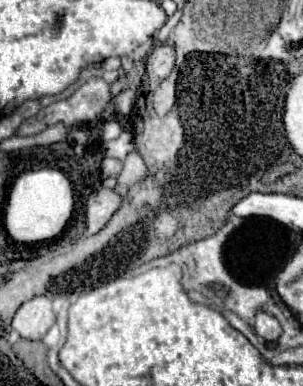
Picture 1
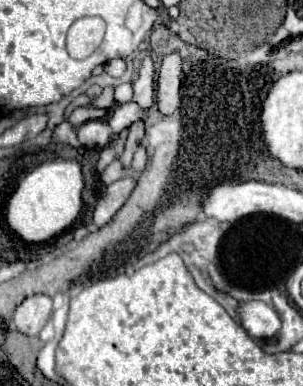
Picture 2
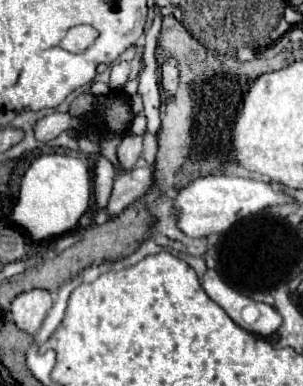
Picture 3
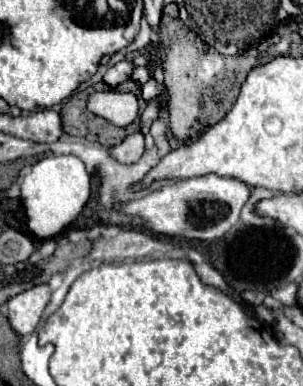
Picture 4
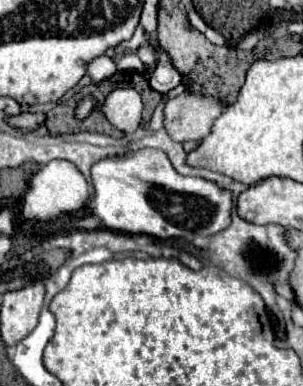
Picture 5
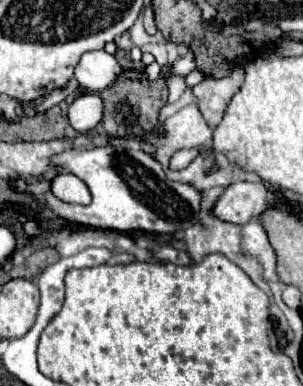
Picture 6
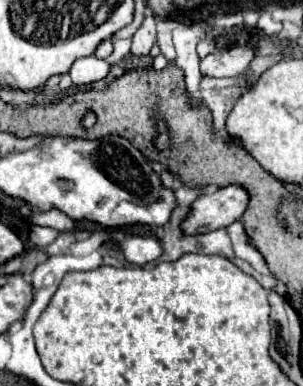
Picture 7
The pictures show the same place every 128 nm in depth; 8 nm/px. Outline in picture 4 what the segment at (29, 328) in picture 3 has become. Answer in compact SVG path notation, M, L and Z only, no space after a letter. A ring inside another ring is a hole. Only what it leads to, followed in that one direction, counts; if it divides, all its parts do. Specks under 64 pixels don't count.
M38 284L26 292L10 298L8 304L8 322L18 336L28 336L36 330L40 316L50 300L48 284Z

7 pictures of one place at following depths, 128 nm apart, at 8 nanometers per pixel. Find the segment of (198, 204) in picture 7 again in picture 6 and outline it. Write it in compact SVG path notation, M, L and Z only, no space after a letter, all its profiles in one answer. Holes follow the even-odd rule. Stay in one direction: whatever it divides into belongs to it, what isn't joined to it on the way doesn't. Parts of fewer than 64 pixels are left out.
M264 182L230 184L216 200L212 214L224 222L246 224L252 216L260 216L264 208L276 204L278 194Z

